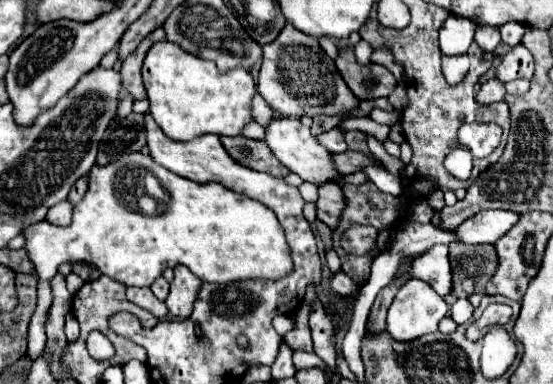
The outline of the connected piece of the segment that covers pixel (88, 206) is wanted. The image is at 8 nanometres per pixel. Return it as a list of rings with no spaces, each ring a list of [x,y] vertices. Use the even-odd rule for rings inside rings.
[[[141,152],[129,154],[125,158],[119,158],[119,162],[109,162],[105,166],[93,166],[89,172],[89,190],[85,198],[73,206],[73,222],[67,228],[51,226],[49,222],[39,222],[23,230],[23,236],[27,238],[27,252],[31,262],[35,264],[35,272],[39,274],[39,300],[37,310],[29,324],[29,360],[37,360],[45,350],[45,320],[51,304],[51,288],[49,280],[57,274],[57,266],[65,260],[83,260],[89,264],[95,264],[97,270],[125,286],[151,286],[163,272],[163,264],[169,268],[175,268],[177,264],[187,266],[199,280],[203,282],[215,282],[215,284],[227,284],[243,278],[283,278],[293,270],[293,262],[289,258],[287,240],[283,234],[283,228],[275,214],[265,208],[265,204],[251,200],[247,196],[241,196],[237,192],[231,192],[219,184],[197,184],[193,180],[185,180],[161,164],[153,162],[151,156],[145,156]],[[137,170],[149,170],[155,174],[161,186],[169,190],[169,206],[163,214],[147,216],[139,208],[133,208],[129,202],[133,202],[133,174]]]

